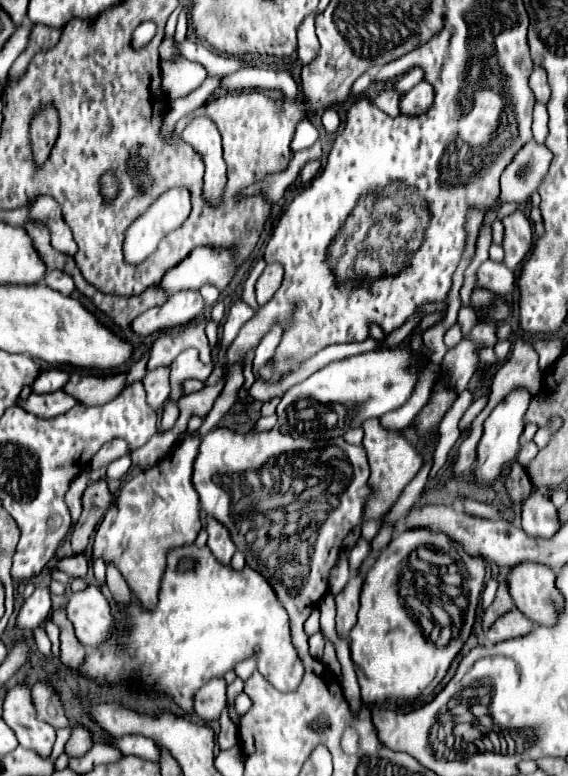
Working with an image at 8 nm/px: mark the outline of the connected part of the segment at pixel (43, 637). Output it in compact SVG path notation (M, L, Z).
M42 627L35 628L32 636L40 653L44 656L51 655L51 642L44 629Z

